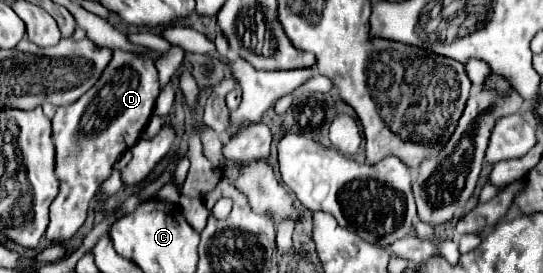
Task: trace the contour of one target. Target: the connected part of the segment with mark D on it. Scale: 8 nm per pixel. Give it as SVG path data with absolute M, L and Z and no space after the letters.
M113 50L111 62L107 64L101 78L95 82L91 90L87 90L75 104L59 106L53 116L53 142L55 142L55 174L59 180L59 194L53 200L49 210L49 224L44 234L51 244L64 244L78 231L79 226L87 218L89 202L93 200L99 186L111 176L113 164L127 152L139 138L143 128L147 126L151 112L155 108L155 100L159 96L159 78L153 58L145 58L135 52Z

